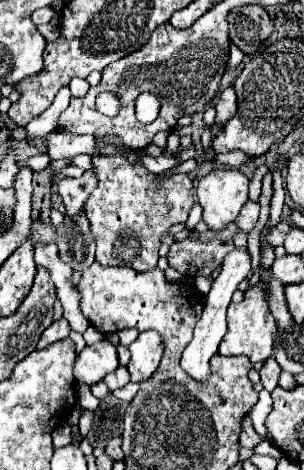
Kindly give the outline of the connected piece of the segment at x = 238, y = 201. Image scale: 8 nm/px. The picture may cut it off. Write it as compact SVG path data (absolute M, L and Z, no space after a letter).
M214 169L200 179L196 195L204 209L202 219L210 229L218 231L236 221L242 205L248 201L248 187L248 177L238 169Z

